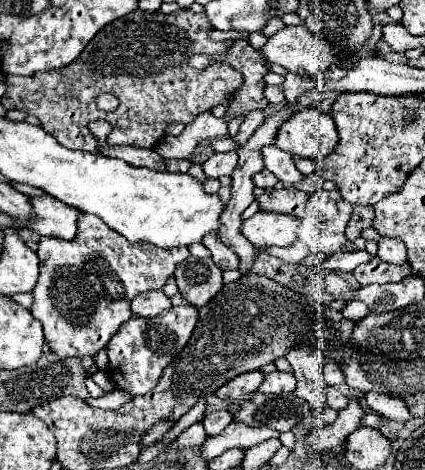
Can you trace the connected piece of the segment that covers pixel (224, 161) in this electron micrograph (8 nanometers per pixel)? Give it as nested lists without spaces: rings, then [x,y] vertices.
[[[234,151],[214,153],[208,161],[202,163],[202,169],[208,179],[218,179],[222,175],[230,175],[232,169],[236,167],[236,161],[238,161],[238,155]]]

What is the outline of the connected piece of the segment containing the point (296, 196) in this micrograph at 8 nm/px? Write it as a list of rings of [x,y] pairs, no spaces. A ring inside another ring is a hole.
[[[290,187],[272,189],[272,191],[266,191],[264,195],[260,195],[256,201],[262,211],[284,213],[284,215],[292,215],[298,219],[306,217],[308,195],[298,189],[290,189]]]

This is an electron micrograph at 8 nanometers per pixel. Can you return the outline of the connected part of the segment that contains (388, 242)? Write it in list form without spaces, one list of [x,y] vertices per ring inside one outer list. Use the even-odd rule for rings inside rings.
[[[382,237],[378,243],[378,257],[386,263],[408,263],[408,255],[406,255],[406,245],[400,239],[390,239],[390,237]]]

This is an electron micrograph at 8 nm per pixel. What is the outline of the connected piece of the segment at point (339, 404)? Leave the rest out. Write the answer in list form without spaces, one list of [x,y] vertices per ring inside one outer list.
[[[326,387],[326,395],[328,395],[328,407],[340,411],[344,409],[344,405],[348,405],[348,399],[338,391],[338,387]]]

